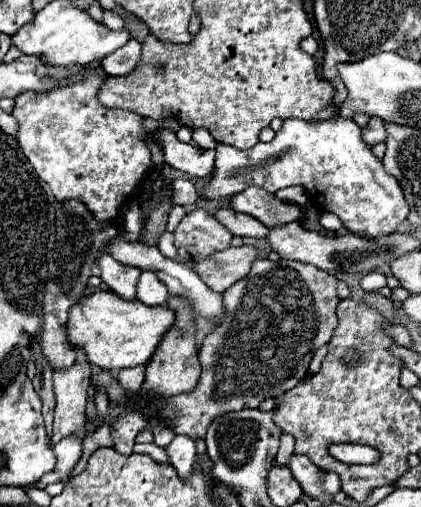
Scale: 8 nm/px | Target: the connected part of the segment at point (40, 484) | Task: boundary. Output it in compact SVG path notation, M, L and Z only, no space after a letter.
M76 435L64 437L58 445L54 445L54 455L56 455L56 467L50 473L46 473L44 477L40 477L40 481L36 481L34 487L44 489L50 483L66 481L70 471L74 469L76 461L82 455L82 439L78 439Z

